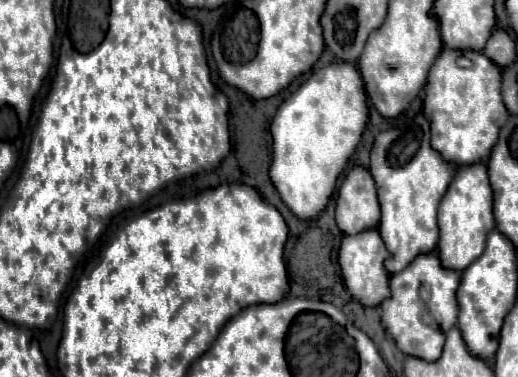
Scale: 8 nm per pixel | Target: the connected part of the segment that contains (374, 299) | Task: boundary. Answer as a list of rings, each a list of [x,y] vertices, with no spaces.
[[[376,228],[364,230],[352,236],[346,236],[340,246],[340,268],[342,268],[342,278],[348,288],[348,292],[360,300],[364,306],[378,306],[382,300],[390,296],[390,274],[384,268],[388,252],[384,246],[384,240]]]

